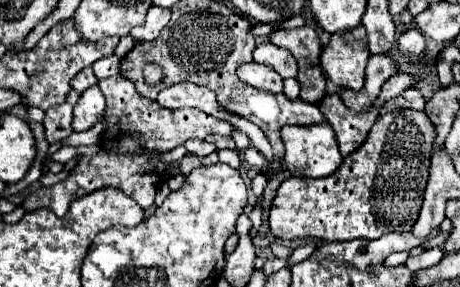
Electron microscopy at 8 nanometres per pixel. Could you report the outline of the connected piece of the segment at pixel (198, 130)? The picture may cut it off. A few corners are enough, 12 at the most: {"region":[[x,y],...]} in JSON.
{"region":[[121,74],[101,80],[101,150],[23,210],[59,218],[115,186],[149,208],[173,176],[159,154],[231,134],[201,110],[167,110]]}

